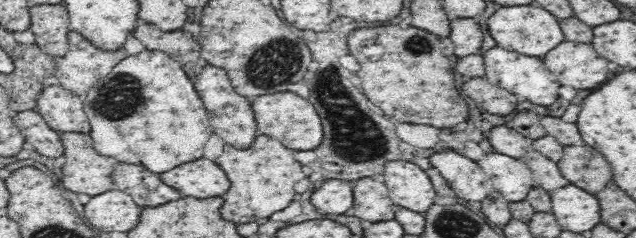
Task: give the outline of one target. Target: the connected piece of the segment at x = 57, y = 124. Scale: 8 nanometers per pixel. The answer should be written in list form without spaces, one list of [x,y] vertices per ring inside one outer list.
[[[60,85],[42,88],[37,98],[37,112],[55,132],[90,134],[91,125],[83,109],[83,97]]]

